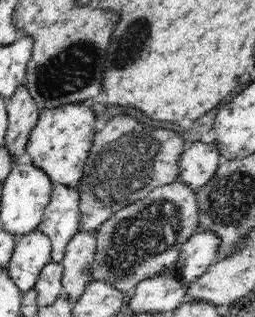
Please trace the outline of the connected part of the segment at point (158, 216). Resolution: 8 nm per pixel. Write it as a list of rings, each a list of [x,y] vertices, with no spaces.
[[[183,181],[158,186],[146,198],[119,210],[97,229],[97,257],[91,278],[113,281],[121,291],[127,292],[136,288],[138,282],[175,267],[183,244],[199,230],[202,207],[198,190]]]

